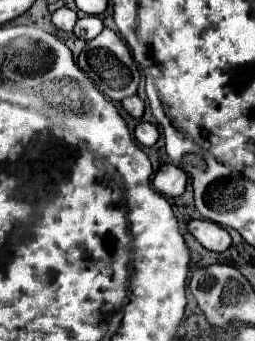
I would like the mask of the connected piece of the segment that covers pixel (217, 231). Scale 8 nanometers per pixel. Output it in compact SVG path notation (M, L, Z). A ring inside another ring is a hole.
M189 220L187 230L199 240L199 244L211 252L225 252L231 244L227 230L215 222L207 220Z

